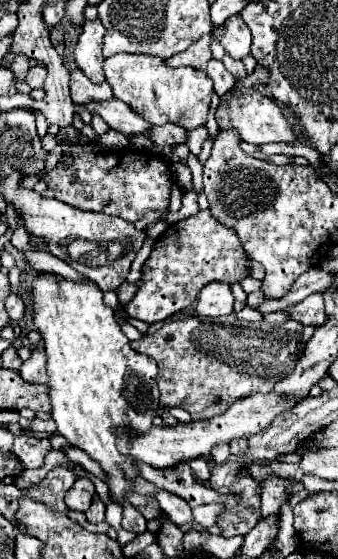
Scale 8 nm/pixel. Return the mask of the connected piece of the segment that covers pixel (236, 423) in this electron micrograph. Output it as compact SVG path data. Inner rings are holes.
M268 392L268 394L254 394L242 400L236 400L224 414L216 416L216 418L208 418L208 420L200 420L200 422L190 422L190 424L176 424L176 426L152 426L152 430L148 430L142 436L134 436L134 438L126 438L120 436L120 452L122 454L130 454L134 460L146 462L152 468L166 468L170 464L176 462L188 462L196 456L210 456L212 448L216 448L218 444L232 444L234 440L240 438L252 438L256 436L260 430L266 430L274 418L278 418L280 414L284 414L284 410L292 410L292 406L296 406L300 400L298 398L282 398L276 392Z

